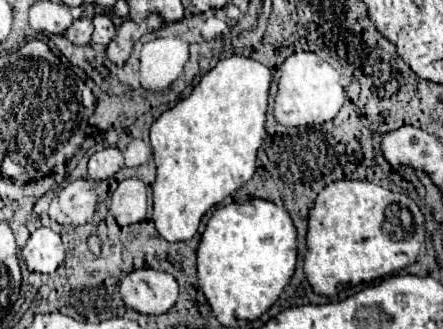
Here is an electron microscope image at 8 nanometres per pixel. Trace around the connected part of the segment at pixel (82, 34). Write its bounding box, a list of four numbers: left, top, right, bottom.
[64,18,94,46]

